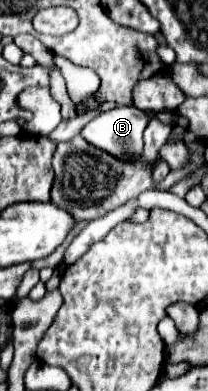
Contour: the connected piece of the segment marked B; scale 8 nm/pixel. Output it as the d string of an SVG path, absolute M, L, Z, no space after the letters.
M109 105L85 125L81 135L119 159L137 159L147 121L151 121L151 117L143 109L133 105Z

